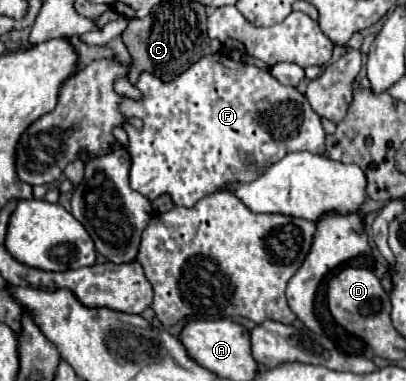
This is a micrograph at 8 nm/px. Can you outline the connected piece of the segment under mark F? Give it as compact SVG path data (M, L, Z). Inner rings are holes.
M224 54L202 56L186 72L166 84L142 72L134 86L140 90L142 98L132 100L122 96L118 108L124 118L136 116L144 122L142 132L128 130L128 122L124 122L122 128L128 134L132 188L148 200L168 194L176 206L190 208L200 198L222 190L228 182L254 180L262 174L258 170L288 152L300 150L300 118L302 150L312 154L324 154L326 150L326 134L320 116L310 108L306 96L292 86L280 84L260 68L234 62ZM266 142L278 144L278 154L274 158L264 158L262 154L254 156L254 162L260 166L254 172L252 150L256 152L256 148Z

